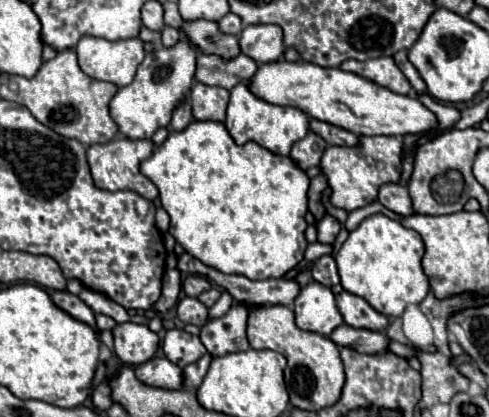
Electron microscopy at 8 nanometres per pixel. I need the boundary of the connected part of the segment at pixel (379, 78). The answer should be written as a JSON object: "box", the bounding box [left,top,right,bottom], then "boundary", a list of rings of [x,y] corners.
{"box":[340,56,412,94],"boundary":[[[382,56],[382,58],[372,58],[366,62],[358,62],[358,60],[346,60],[340,64],[342,70],[354,72],[362,78],[368,78],[396,94],[410,94],[412,86],[406,80],[406,76],[400,72],[400,68],[394,64],[392,58]]]}

